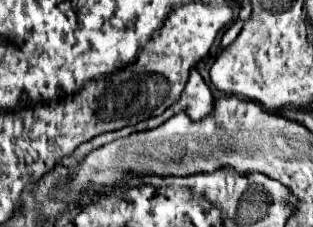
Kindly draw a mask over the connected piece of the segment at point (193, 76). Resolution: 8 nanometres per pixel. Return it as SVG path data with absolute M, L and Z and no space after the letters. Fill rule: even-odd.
M192 68L190 72L190 80L186 84L186 90L182 92L182 98L176 106L168 108L164 114L148 120L148 122L142 122L142 124L136 124L136 126L128 126L128 128L122 128L122 130L116 130L114 132L114 138L124 138L132 132L138 132L138 130L150 130L150 128L156 128L160 124L164 124L168 118L172 118L174 114L178 112L188 112L188 116L198 122L202 120L204 116L208 116L212 112L212 104L214 104L214 96L212 96L212 90L210 86L204 82L204 78L200 76L200 72L196 68Z

